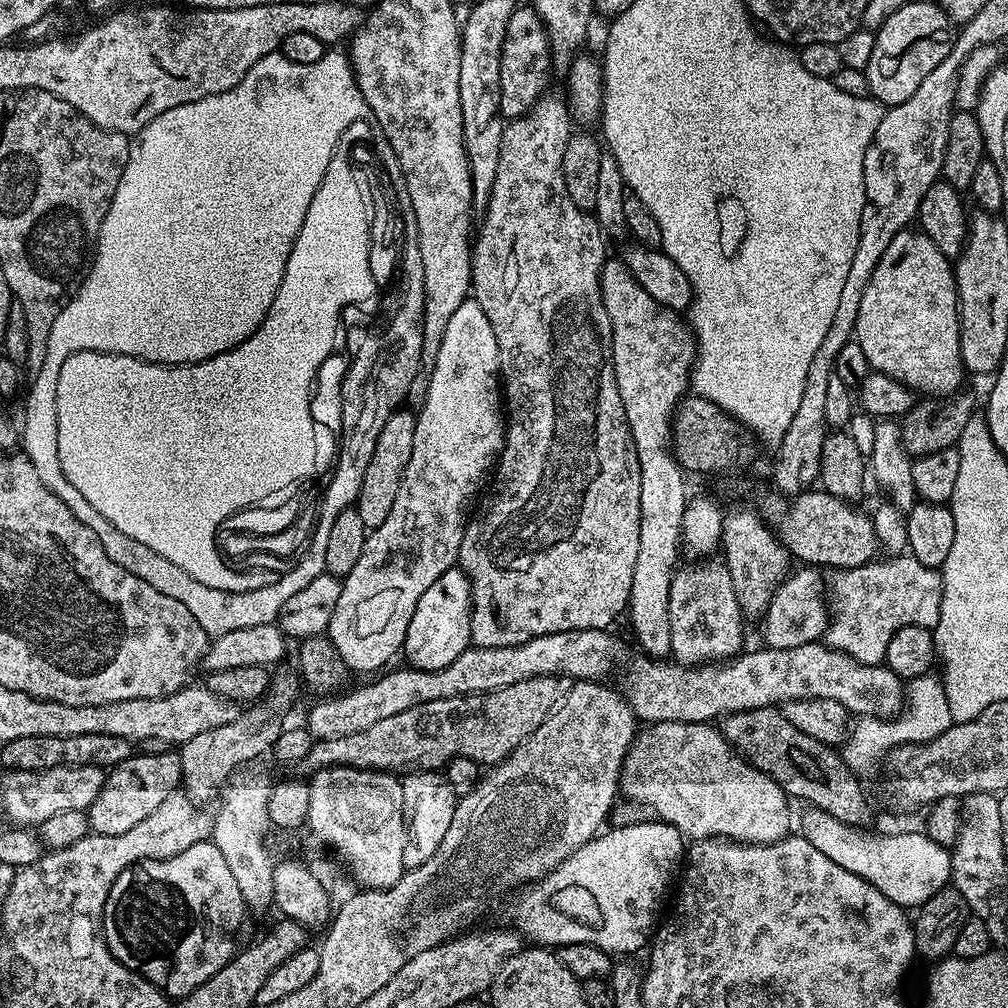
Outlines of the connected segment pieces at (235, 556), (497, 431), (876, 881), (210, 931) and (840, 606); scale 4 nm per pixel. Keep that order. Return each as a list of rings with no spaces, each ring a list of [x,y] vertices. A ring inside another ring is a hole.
[[[356,124],[356,128],[348,128],[348,136],[344,136],[344,144],[340,144],[340,152],[336,152],[336,164],[328,168],[327,179],[323,187],[319,188],[306,210],[305,221],[298,230],[294,246],[290,250],[288,261],[282,266],[282,275],[276,285],[274,302],[263,313],[258,330],[250,338],[246,338],[238,346],[226,350],[209,360],[199,360],[197,364],[151,364],[133,356],[119,356],[113,352],[79,352],[66,362],[62,362],[62,370],[58,370],[58,386],[56,387],[56,413],[58,414],[58,462],[62,466],[62,474],[122,534],[134,538],[134,542],[142,542],[142,546],[150,546],[154,554],[162,554],[162,558],[170,558],[174,566],[182,566],[190,578],[202,582],[205,586],[214,586],[214,590],[227,592],[245,592],[258,590],[262,586],[270,586],[270,582],[278,582],[282,574],[294,570],[294,566],[302,558],[312,541],[312,529],[316,527],[318,504],[315,499],[299,501],[300,508],[292,516],[292,520],[282,526],[280,530],[268,532],[260,538],[260,532],[236,532],[234,528],[226,528],[226,514],[232,513],[241,505],[252,504],[252,500],[260,500],[260,496],[268,496],[268,492],[276,492],[278,486],[291,489],[292,484],[299,480],[308,480],[315,477],[312,470],[313,463],[313,437],[318,433],[318,425],[311,416],[311,402],[314,385],[317,383],[322,362],[330,354],[330,346],[334,345],[332,337],[338,334],[340,327],[340,311],[351,304],[364,304],[378,291],[378,285],[370,274],[370,258],[368,251],[368,234],[372,220],[373,193],[356,184],[352,180],[352,172],[348,172],[348,164],[344,164],[344,156],[348,156],[348,144],[356,140],[356,136],[364,136],[368,128],[364,124]],[[172,508],[216,508],[216,512],[172,512]]]
[[[469,298],[462,302],[462,306],[458,306],[446,325],[446,334],[442,334],[442,346],[438,346],[434,374],[430,374],[429,393],[425,405],[416,412],[414,450],[410,450],[410,462],[404,471],[402,486],[398,486],[398,498],[394,498],[394,507],[390,509],[386,522],[382,522],[382,526],[374,530],[375,534],[369,535],[366,546],[362,546],[362,558],[358,558],[354,570],[343,577],[340,605],[334,610],[334,618],[330,618],[326,635],[332,640],[338,654],[347,659],[353,673],[379,673],[388,666],[383,664],[390,663],[398,656],[404,646],[410,618],[414,618],[414,606],[418,606],[418,598],[422,598],[422,594],[426,594],[426,590],[434,586],[434,582],[438,582],[446,570],[457,567],[468,503],[477,499],[484,475],[491,473],[499,461],[504,450],[505,435],[500,355],[498,342],[494,338],[494,326],[490,326],[490,318],[482,314],[482,306],[478,306],[476,299]]]
[[[812,806],[807,810],[809,812],[798,816],[799,835],[803,836],[806,842],[810,842],[810,846],[814,846],[814,850],[822,850],[822,854],[826,854],[826,858],[830,858],[830,862],[838,862],[838,866],[842,866],[842,870],[850,870],[850,874],[858,874],[858,878],[862,878],[866,882],[870,882],[870,886],[882,890],[882,894],[886,894],[886,898],[890,898],[890,902],[894,902],[899,908],[915,910],[930,898],[934,898],[934,894],[938,894],[938,890],[949,887],[952,878],[952,853],[949,849],[938,846],[938,842],[931,840],[923,831],[892,832],[889,836],[883,836],[880,832],[872,833],[868,832],[872,830],[861,830],[852,827],[851,824],[838,822],[838,818],[826,814],[826,810],[821,808]]]
[[[211,839],[199,840],[190,850],[174,854],[174,858],[142,860],[118,874],[104,907],[104,941],[122,966],[146,978],[165,996],[183,998],[232,961],[238,951],[232,932],[239,930],[244,912],[242,890],[238,890],[238,882],[230,866],[226,866],[226,858],[222,858]]]
[[[911,554],[892,559],[877,558],[871,564],[833,571],[831,576],[831,587],[832,584],[836,587],[836,601],[830,604],[826,644],[860,664],[879,665],[890,638],[902,630],[902,626],[936,627],[942,610],[943,575],[935,568],[922,566]]]

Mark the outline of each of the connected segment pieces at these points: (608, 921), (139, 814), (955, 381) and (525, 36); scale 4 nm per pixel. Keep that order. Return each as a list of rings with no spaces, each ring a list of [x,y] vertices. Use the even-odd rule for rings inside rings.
[[[664,821],[611,827],[568,855],[554,871],[525,887],[508,908],[508,922],[525,939],[530,938],[532,940],[529,941],[547,948],[592,945],[616,956],[636,952],[651,939],[664,898],[673,887],[685,854],[685,837],[676,827]]]
[[[172,750],[160,751],[164,752],[156,752],[153,756],[134,754],[105,775],[98,798],[94,798],[86,810],[88,827],[95,835],[126,834],[126,830],[138,826],[142,818],[158,810],[158,806],[162,806],[162,802],[166,802],[166,798],[181,787],[179,755]]]
[[[905,230],[894,234],[894,238],[890,242],[890,246],[886,246],[886,254],[882,254],[882,258],[878,258],[878,266],[874,266],[874,274],[870,278],[870,282],[866,286],[866,290],[862,294],[862,302],[858,306],[858,322],[856,323],[856,331],[854,339],[858,346],[862,346],[862,351],[866,353],[868,366],[871,371],[881,372],[895,380],[901,380],[906,387],[912,389],[917,394],[923,394],[928,398],[947,398],[959,391],[960,384],[966,377],[966,369],[964,363],[960,361],[960,299],[956,297],[956,273],[954,264],[949,257],[942,254],[942,250],[938,250],[938,246],[934,246],[934,242],[930,242],[930,238],[923,230]]]
[[[518,6],[514,14],[510,14],[510,22],[506,26],[506,38],[502,42],[502,98],[500,99],[500,112],[508,120],[516,120],[524,116],[536,105],[536,101],[545,95],[548,84],[548,71],[553,71],[554,57],[548,42],[548,31],[538,18],[535,7]]]

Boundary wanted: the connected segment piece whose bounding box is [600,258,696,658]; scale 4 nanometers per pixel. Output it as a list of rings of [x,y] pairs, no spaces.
[[[605,259],[600,271],[600,293],[610,314],[612,327],[612,365],[614,378],[618,382],[618,394],[622,394],[622,406],[626,410],[626,422],[632,431],[632,441],[638,454],[638,466],[642,474],[640,491],[640,525],[638,526],[638,559],[634,561],[634,582],[630,586],[630,598],[626,609],[626,620],[632,623],[636,644],[641,653],[653,658],[664,658],[671,653],[670,634],[670,582],[678,567],[676,559],[682,549],[684,535],[684,511],[688,509],[690,493],[684,485],[686,473],[672,454],[672,418],[676,405],[684,399],[690,388],[690,373],[696,363],[696,338],[691,327],[684,324],[679,315],[666,306],[654,302],[642,286],[630,274],[623,259]]]

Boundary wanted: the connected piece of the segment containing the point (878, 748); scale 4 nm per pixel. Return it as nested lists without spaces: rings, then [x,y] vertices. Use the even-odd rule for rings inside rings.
[[[936,674],[919,676],[907,681],[906,703],[894,716],[891,718],[866,716],[857,719],[851,725],[842,748],[842,755],[849,768],[853,770],[868,768],[879,760],[881,763],[893,748],[902,744],[924,744],[942,734],[952,724],[950,702],[946,702],[943,679]]]

